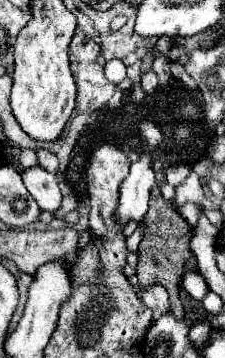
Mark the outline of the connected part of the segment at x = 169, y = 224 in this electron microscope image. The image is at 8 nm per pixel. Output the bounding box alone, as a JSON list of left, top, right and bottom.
[136,186,192,320]

